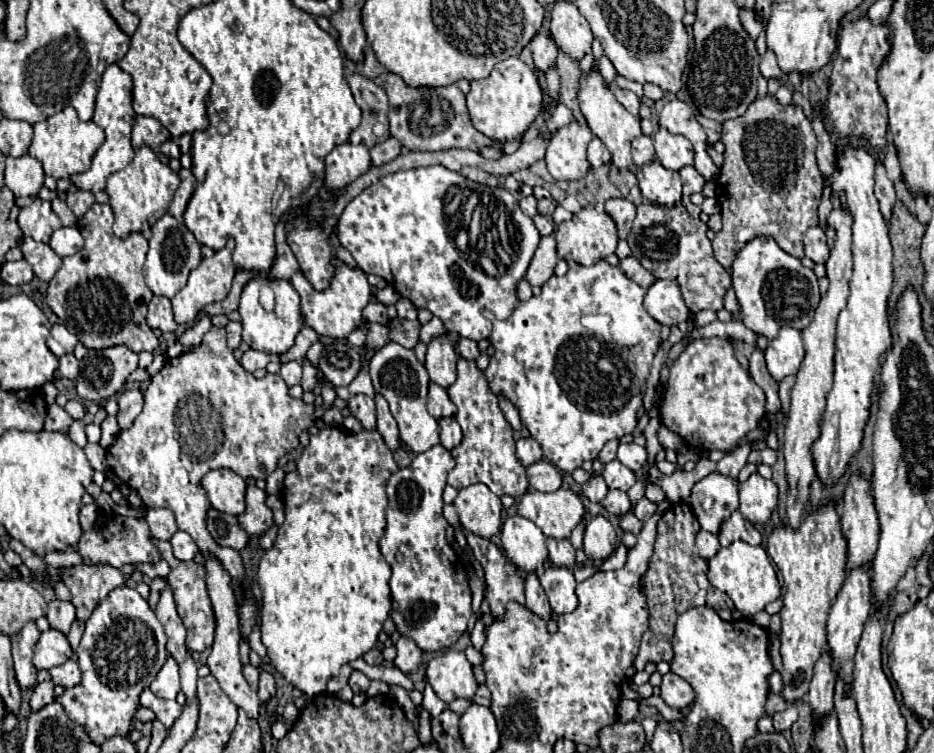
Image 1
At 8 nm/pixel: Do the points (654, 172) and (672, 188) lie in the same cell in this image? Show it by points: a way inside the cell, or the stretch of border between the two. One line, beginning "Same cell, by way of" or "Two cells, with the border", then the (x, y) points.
Same cell, by way of (664, 195), (672, 189)

